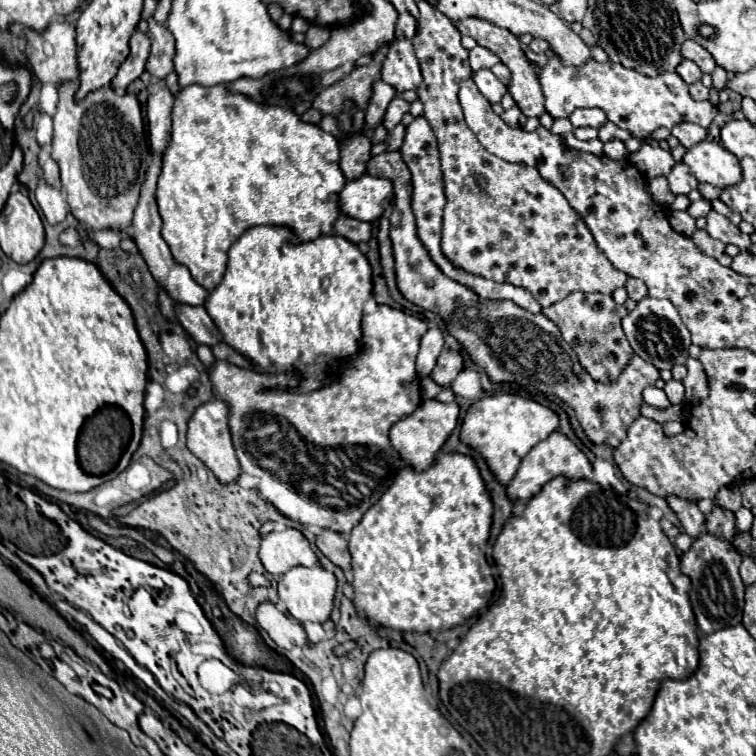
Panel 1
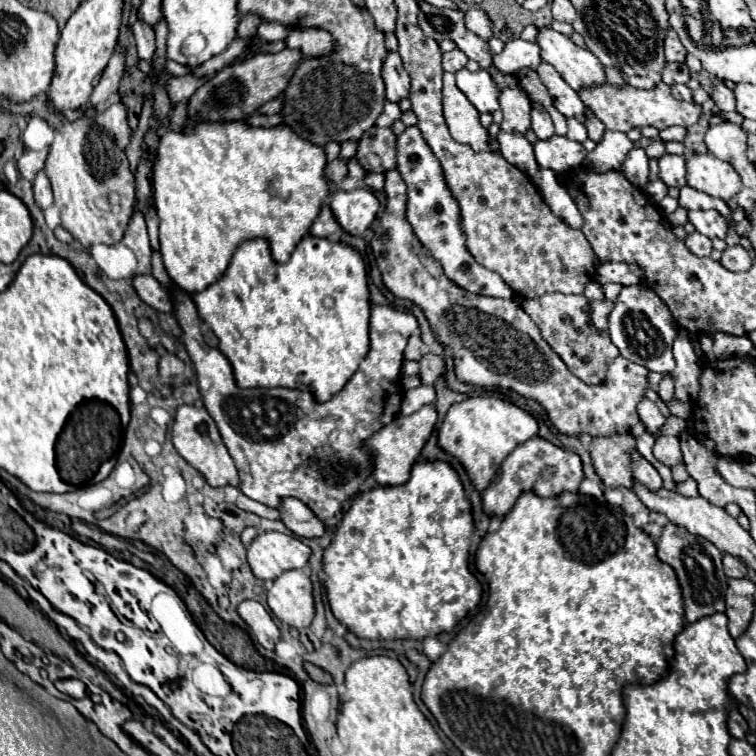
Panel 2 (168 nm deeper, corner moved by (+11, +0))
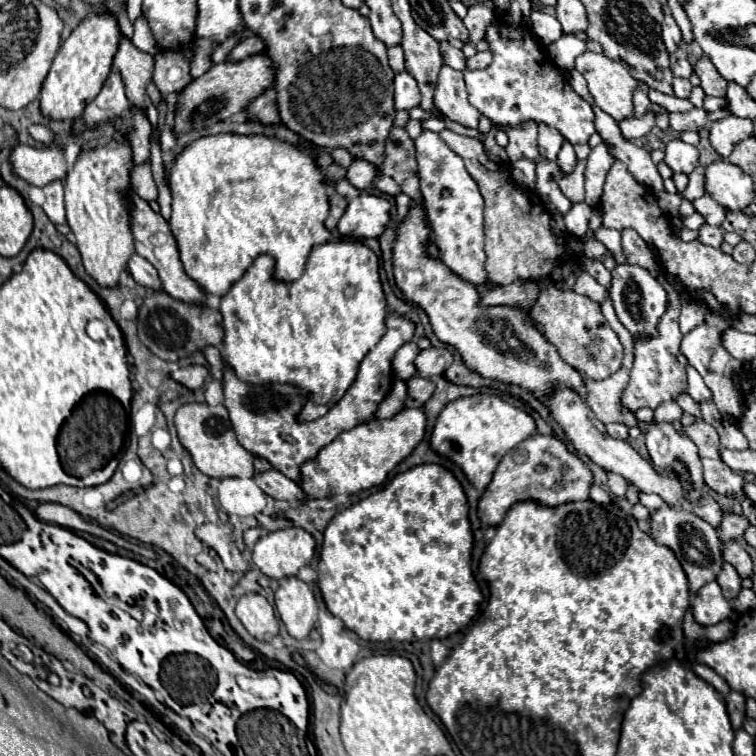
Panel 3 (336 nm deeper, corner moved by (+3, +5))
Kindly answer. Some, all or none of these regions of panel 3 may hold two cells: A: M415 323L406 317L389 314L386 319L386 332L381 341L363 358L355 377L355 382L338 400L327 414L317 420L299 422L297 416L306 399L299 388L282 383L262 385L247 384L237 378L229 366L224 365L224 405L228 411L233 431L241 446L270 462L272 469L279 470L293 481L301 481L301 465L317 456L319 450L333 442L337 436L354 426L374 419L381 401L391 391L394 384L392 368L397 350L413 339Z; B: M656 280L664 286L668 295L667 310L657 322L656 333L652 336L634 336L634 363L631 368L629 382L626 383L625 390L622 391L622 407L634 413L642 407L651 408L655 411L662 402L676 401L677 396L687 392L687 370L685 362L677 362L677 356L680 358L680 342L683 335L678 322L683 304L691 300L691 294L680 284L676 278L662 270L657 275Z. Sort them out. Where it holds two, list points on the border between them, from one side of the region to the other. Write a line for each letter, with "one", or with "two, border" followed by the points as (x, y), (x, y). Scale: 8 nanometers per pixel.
A: one
B: one

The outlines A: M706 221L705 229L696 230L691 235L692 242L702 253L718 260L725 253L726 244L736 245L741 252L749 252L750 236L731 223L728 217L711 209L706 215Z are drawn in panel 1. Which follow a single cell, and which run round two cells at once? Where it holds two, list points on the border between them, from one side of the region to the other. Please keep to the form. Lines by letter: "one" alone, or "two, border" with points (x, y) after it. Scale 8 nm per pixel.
A: two, border (704, 230), (715, 237), (725, 244)

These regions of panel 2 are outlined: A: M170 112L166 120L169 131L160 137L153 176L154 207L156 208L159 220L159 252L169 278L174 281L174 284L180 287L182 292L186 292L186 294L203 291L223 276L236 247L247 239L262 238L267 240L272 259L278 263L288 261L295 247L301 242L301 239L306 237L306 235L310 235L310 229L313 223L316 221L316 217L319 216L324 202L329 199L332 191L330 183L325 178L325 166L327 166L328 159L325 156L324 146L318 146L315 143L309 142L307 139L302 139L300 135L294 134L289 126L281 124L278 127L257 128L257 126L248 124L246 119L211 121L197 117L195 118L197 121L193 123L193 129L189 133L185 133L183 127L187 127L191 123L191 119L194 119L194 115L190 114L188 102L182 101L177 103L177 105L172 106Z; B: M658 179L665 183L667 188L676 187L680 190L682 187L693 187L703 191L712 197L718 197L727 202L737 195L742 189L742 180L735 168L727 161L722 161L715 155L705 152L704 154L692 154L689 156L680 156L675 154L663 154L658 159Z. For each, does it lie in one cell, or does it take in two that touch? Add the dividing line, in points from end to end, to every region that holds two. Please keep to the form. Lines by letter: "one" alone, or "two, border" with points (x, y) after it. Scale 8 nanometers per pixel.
A: one
B: two, border (684, 156), (685, 171), (687, 185)

